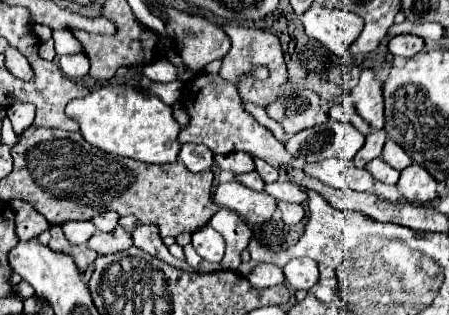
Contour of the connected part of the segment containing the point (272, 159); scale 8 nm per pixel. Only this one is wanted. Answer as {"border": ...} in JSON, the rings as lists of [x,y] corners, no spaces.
{"border":[[[198,73],[196,81],[190,81],[188,93],[184,95],[184,91],[182,91],[182,103],[184,103],[186,113],[190,115],[190,123],[180,131],[180,135],[178,135],[180,143],[204,143],[206,147],[212,149],[214,155],[218,155],[218,153],[226,155],[226,153],[234,153],[234,151],[250,153],[252,157],[260,157],[260,159],[256,159],[256,171],[260,173],[260,177],[266,183],[278,181],[278,173],[280,173],[282,181],[290,181],[290,177],[286,175],[288,173],[286,169],[294,167],[296,159],[286,151],[284,143],[280,143],[266,127],[262,127],[244,109],[242,97],[238,95],[238,83],[228,81],[228,79],[220,77],[218,73]]]}

